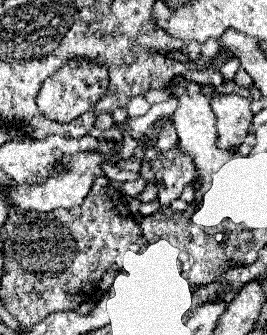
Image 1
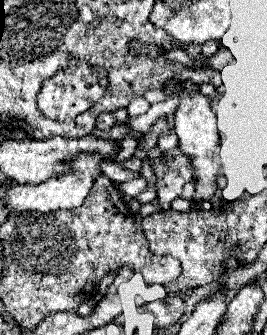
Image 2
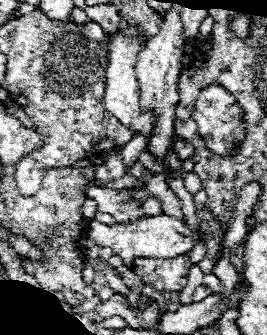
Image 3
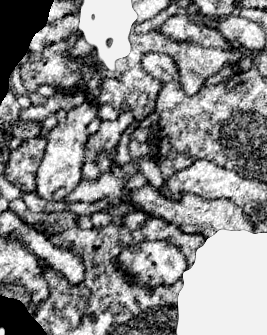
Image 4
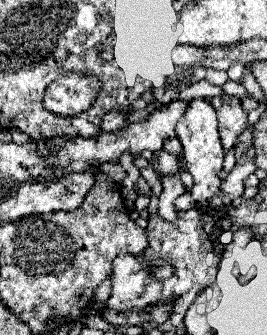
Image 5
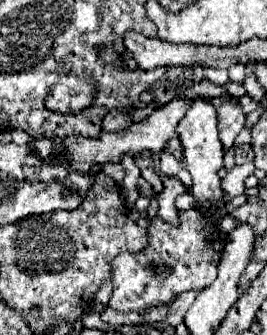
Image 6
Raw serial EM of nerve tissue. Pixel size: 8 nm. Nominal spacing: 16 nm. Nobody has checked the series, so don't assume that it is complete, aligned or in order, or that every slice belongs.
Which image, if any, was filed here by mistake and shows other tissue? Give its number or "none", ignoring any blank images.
none

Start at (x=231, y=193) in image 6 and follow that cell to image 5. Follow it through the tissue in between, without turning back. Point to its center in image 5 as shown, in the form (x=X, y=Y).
(x=234, y=185)

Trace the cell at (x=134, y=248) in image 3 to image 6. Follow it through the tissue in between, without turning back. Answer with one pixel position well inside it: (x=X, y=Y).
(x=204, y=154)

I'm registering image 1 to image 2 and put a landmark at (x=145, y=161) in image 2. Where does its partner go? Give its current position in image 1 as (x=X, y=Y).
(x=145, y=161)

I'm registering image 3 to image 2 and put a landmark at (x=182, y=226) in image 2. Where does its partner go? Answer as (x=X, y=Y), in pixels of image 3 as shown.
(x=67, y=205)

